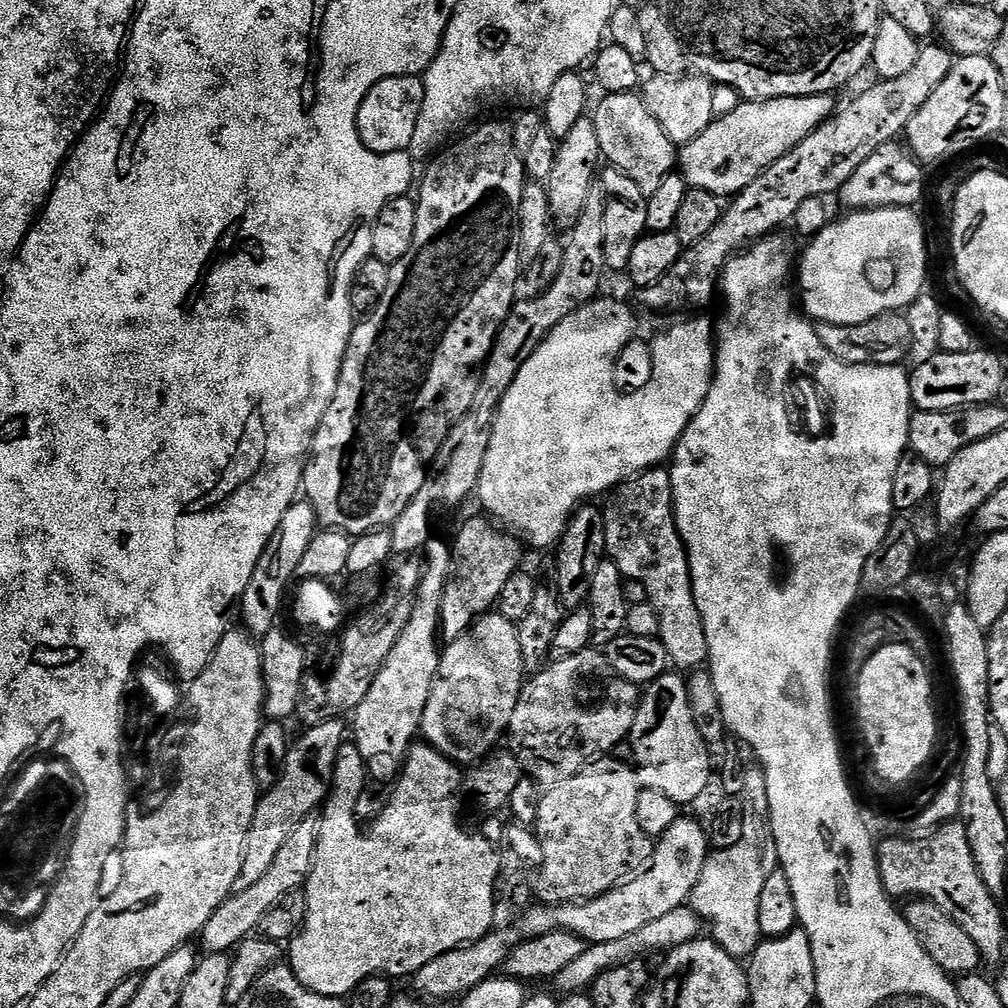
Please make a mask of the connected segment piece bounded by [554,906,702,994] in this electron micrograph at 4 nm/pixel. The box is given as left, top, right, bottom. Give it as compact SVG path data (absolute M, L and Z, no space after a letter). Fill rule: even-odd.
M685 906L678 910L670 910L662 918L642 926L642 930L634 930L634 934L626 934L626 938L614 938L614 942L602 942L601 944L588 944L582 954L566 970L562 970L554 978L556 984L555 991L560 994L571 994L574 992L584 992L591 989L592 983L602 975L603 972L609 972L619 964L627 964L629 960L642 958L646 952L661 952L677 948L683 944L689 944L692 940L701 939L702 921L700 915L691 906Z

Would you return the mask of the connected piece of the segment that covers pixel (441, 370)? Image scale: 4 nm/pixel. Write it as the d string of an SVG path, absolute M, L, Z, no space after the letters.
M492 120L489 124L482 125L481 128L475 128L473 127L471 131L464 134L469 134L469 136L461 135L460 141L457 139L455 142L449 143L427 165L429 168L425 170L424 177L421 180L419 177L418 192L420 188L420 196L418 195L416 200L414 242L410 242L410 250L406 250L406 258L391 265L390 282L386 286L386 294L382 294L376 307L361 319L364 321L361 324L359 321L353 327L352 337L342 362L338 386L334 390L334 398L318 426L315 438L312 439L312 450L308 463L304 466L302 492L308 503L314 506L317 521L325 529L346 532L353 538L363 536L366 532L387 529L402 514L402 510L406 510L406 506L410 506L414 494L418 494L418 490L422 490L422 482L426 482L432 462L435 460L442 442L448 437L452 427L464 417L466 410L470 410L470 402L474 402L474 394L478 394L480 370L488 360L502 322L506 322L513 304L518 299L516 283L520 281L522 275L518 258L518 246L520 245L518 210L522 202L522 190L526 183L522 153L516 149L512 141L511 123L503 124L500 120Z

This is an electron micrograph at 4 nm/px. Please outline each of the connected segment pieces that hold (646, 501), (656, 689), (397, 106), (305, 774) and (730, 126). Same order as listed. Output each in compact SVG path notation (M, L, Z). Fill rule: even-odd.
M667 467L649 468L624 481L611 493L612 501L604 508L606 518L606 556L613 560L618 570L627 579L642 582L648 591L648 603L658 610L660 635L658 639L666 646L666 654L673 665L687 670L700 670L708 663L708 643L706 626L694 598L692 571L688 561L688 550L676 525L676 515L672 505L672 473Z
M662 675L643 689L630 737L631 759L642 773L643 787L662 790L675 804L687 806L707 790L711 780L713 783L714 758L694 726L685 677L672 675Z
M394 75L380 79L363 99L362 106L359 107L358 118L356 119L356 129L362 142L372 153L384 155L386 153L396 153L407 151L410 140L414 138L415 127L418 118L421 116L422 102L425 101L424 81L420 76L414 75Z
M343 719L327 720L305 727L304 733L291 741L278 782L257 799L254 822L248 831L248 845L244 851L240 877L236 879L235 891L241 892L254 886L254 882L258 882L258 878L270 870L279 848L285 844L286 838L290 838L290 834L294 834L298 822L313 815L327 801L328 793L332 790L338 750L346 742L344 728L346 732Z
M825 94L741 102L726 115L716 116L712 124L698 134L698 138L679 149L678 171L689 188L710 190L710 194L721 198L734 198L746 190L762 170L774 166L782 154L798 146L802 138L829 120L838 108L836 98Z

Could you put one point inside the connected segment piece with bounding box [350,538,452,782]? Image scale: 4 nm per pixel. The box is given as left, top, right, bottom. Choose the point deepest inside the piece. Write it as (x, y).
(386, 721)

